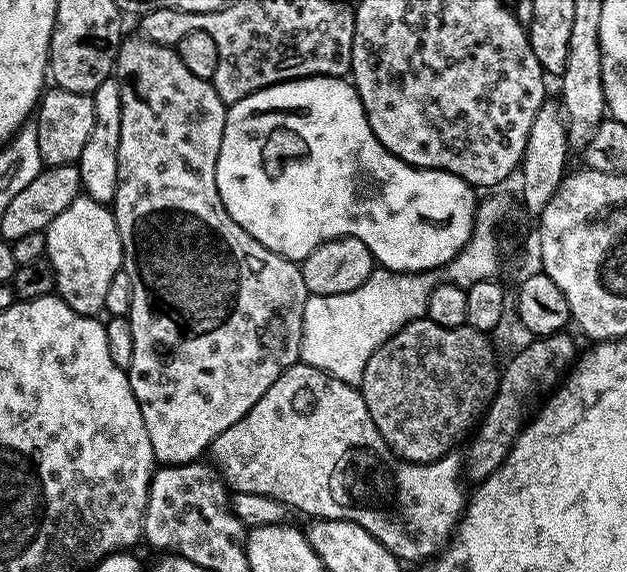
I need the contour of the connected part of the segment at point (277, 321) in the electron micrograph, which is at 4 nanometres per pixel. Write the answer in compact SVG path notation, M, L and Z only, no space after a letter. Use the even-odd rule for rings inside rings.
M139 34L129 35L121 39L120 48L116 52L114 78L120 83L122 94L122 138L118 142L118 190L110 207L116 215L118 234L124 247L124 266L122 271L130 278L132 287L132 308L127 317L134 334L134 358L130 358L128 381L130 390L134 390L134 398L138 402L138 410L142 410L142 422L146 426L146 434L150 434L152 455L161 465L191 464L199 461L200 456L209 451L212 443L222 434L222 430L230 430L234 422L238 422L252 409L254 402L278 382L286 369L300 360L300 343L302 342L302 318L304 307L310 293L306 290L306 282L302 282L302 270L295 260L287 260L274 250L262 246L222 206L222 198L218 194L216 167L218 154L222 146L224 133L224 113L226 106L222 98L218 98L216 85L210 80L197 78L178 58L175 47L167 44L155 44L145 40Z

